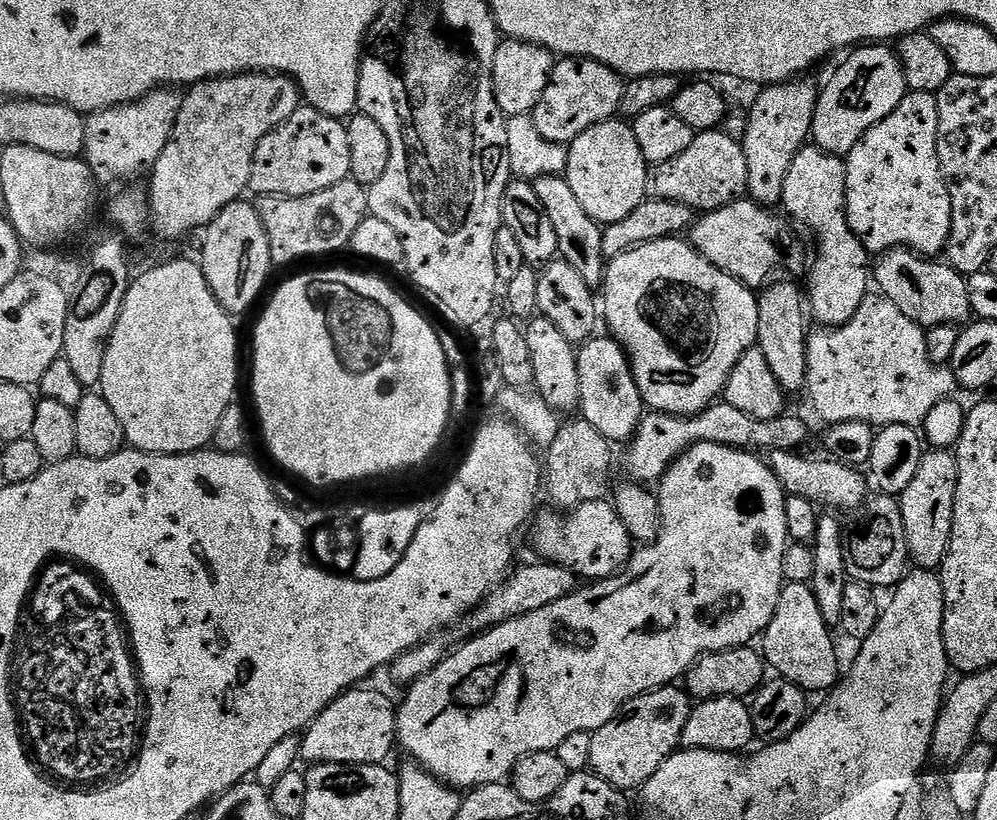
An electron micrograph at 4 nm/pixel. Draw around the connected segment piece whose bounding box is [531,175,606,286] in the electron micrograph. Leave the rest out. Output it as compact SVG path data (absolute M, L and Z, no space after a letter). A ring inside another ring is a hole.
M563 175L539 176L538 179L531 181L531 185L538 194L538 202L542 202L550 223L554 226L554 234L558 234L559 255L570 266L574 266L574 270L578 270L578 274L582 274L582 278L588 284L599 285L606 271L606 257L602 254L604 233L601 225L597 224L594 218L590 218L586 210L582 210L578 198L574 198L574 190L570 190Z

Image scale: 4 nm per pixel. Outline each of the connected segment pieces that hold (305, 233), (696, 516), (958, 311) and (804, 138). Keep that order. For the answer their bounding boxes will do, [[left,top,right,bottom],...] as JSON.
[[255,178,369,266],[396,440,790,790],[874,250,972,330],[742,78,820,206]]

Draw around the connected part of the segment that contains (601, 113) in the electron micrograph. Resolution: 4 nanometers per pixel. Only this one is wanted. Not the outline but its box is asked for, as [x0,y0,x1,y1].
[530,58,625,145]

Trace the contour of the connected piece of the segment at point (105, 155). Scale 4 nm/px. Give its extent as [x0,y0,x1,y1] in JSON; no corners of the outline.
[82,90,182,184]

